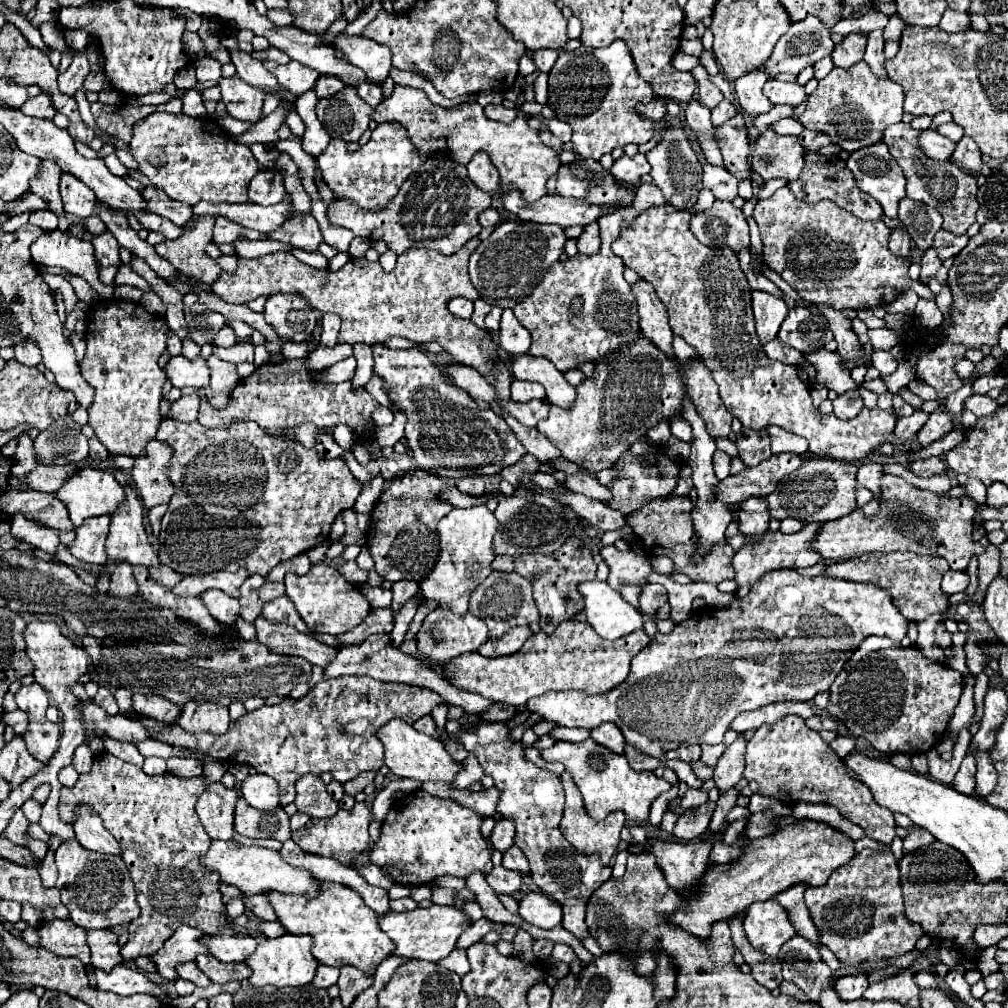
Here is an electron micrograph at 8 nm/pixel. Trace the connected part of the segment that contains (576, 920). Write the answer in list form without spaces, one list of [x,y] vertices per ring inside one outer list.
[[[447,722],[447,732],[455,742],[463,744],[471,752],[483,772],[493,778],[495,788],[501,792],[497,812],[503,818],[515,822],[515,846],[525,854],[531,864],[531,878],[543,894],[557,900],[563,908],[563,928],[573,932],[579,940],[589,934],[585,926],[585,906],[591,896],[605,880],[611,878],[611,868],[601,864],[599,856],[585,856],[577,852],[561,834],[559,822],[563,816],[563,786],[561,778],[547,772],[529,760],[525,760],[523,742],[515,742],[509,736],[505,722],[479,722],[465,728],[461,722]]]

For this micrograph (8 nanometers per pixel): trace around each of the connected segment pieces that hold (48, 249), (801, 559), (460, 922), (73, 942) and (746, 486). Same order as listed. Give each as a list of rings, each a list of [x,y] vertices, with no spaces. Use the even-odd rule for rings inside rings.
[[[55,230],[51,234],[41,234],[31,244],[31,258],[35,264],[61,266],[89,282],[99,296],[109,298],[113,288],[103,284],[97,274],[97,260],[93,254],[93,244],[83,238],[69,238],[71,234]]]
[[[805,524],[797,534],[783,534],[783,532],[771,532],[767,530],[757,544],[745,542],[745,546],[733,556],[733,566],[735,566],[735,580],[739,586],[743,584],[755,584],[765,572],[771,570],[781,570],[781,568],[807,568],[817,562],[821,562],[821,554],[815,552],[815,548],[809,548],[809,540],[821,530],[821,524]]]
[[[431,904],[429,908],[415,908],[413,912],[387,912],[379,920],[381,930],[395,942],[395,956],[419,958],[427,962],[439,962],[447,958],[461,936],[463,930],[471,926],[471,918],[457,906],[439,906]]]
[[[53,918],[51,922],[43,922],[39,928],[39,944],[59,956],[79,958],[85,966],[89,966],[89,946],[85,942],[85,928],[75,926],[71,920]]]
[[[773,454],[769,460],[763,460],[755,468],[745,468],[739,474],[727,476],[717,484],[717,496],[725,500],[725,504],[743,502],[751,496],[769,496],[779,480],[783,480],[789,472],[795,472],[807,458],[797,454]]]

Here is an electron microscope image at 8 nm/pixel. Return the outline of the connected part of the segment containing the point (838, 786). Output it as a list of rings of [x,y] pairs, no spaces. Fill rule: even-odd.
[[[785,716],[775,724],[761,726],[755,732],[755,736],[747,742],[745,762],[747,764],[743,776],[747,780],[755,780],[761,786],[761,796],[777,798],[789,806],[793,806],[799,800],[831,804],[841,810],[843,818],[851,820],[853,824],[859,824],[865,836],[887,846],[893,842],[893,812],[881,808],[863,782],[857,782],[847,776],[841,758],[831,750],[827,742],[821,740],[819,732],[805,726],[805,720],[801,716]]]

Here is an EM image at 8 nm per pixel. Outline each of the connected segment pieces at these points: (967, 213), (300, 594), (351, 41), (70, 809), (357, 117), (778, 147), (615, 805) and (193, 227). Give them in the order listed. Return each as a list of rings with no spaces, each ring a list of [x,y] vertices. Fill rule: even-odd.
[[[889,126],[883,134],[883,142],[889,146],[889,152],[893,160],[901,166],[905,178],[907,178],[907,196],[913,200],[927,202],[943,216],[943,230],[953,234],[965,234],[967,228],[975,222],[975,212],[979,208],[977,204],[977,180],[973,174],[961,170],[951,160],[933,160],[921,152],[917,144],[919,132],[911,126]]]
[[[315,564],[307,574],[297,576],[293,572],[285,574],[285,594],[295,604],[295,610],[303,618],[303,622],[313,632],[327,632],[327,634],[345,634],[353,630],[357,624],[361,624],[367,614],[371,612],[371,606],[367,598],[363,596],[361,588],[349,584],[339,570],[331,568],[329,564]]]
[[[337,36],[335,48],[339,48],[351,64],[357,64],[369,76],[369,82],[383,84],[393,68],[391,50],[363,36]]]
[[[99,754],[97,762],[93,762],[91,772],[81,774],[79,782],[73,788],[61,788],[59,818],[63,822],[71,824],[75,818],[75,806],[85,804],[101,816],[105,828],[119,840],[123,848],[123,860],[135,884],[137,904],[141,906],[141,916],[129,924],[129,940],[125,946],[121,946],[123,962],[133,962],[139,956],[153,956],[153,952],[161,950],[165,940],[181,924],[189,924],[209,934],[219,934],[229,926],[227,912],[219,894],[217,872],[201,868],[199,862],[199,856],[203,856],[211,844],[211,838],[203,830],[195,812],[195,804],[201,792],[205,792],[203,776],[179,778],[169,773],[150,776],[142,768],[127,764],[111,754]]]
[[[345,86],[331,98],[317,102],[317,118],[331,138],[357,142],[369,128],[373,108],[365,104],[353,86]]]
[[[767,130],[753,140],[749,164],[763,180],[785,178],[793,182],[803,168],[803,152],[797,136],[779,136]]]
[[[591,738],[583,742],[557,742],[549,750],[543,750],[543,758],[547,762],[565,764],[565,768],[573,774],[573,780],[583,794],[589,816],[595,820],[603,820],[607,814],[623,810],[629,820],[647,822],[651,802],[671,788],[667,780],[657,778],[651,770],[633,770],[623,754],[615,754],[605,746],[599,746]]]
[[[193,216],[185,224],[183,236],[177,240],[165,240],[163,244],[157,244],[155,250],[179,272],[187,272],[205,284],[213,284],[221,274],[219,264],[205,254],[205,246],[211,242],[213,224],[215,218],[211,216]]]

